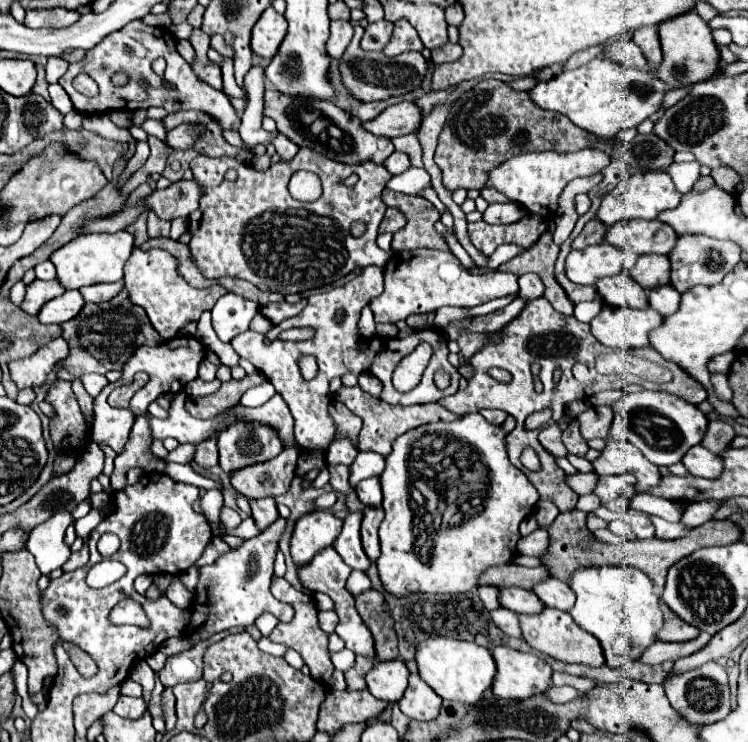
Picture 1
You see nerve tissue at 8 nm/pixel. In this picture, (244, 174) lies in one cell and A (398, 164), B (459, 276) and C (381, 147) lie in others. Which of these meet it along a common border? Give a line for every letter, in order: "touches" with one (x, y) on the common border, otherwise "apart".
A: touches (387, 170)
B: touches (388, 259)
C: touches (338, 160)

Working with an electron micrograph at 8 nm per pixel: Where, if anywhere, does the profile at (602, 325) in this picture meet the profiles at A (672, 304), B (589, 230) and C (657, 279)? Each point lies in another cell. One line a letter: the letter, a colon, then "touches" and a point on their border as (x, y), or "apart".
A: touches (657, 312)
B: apart
C: apart

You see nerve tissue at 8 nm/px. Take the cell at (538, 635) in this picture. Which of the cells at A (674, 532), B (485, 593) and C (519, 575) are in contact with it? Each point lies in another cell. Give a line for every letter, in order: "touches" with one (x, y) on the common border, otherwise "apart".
A: apart
B: apart
C: apart

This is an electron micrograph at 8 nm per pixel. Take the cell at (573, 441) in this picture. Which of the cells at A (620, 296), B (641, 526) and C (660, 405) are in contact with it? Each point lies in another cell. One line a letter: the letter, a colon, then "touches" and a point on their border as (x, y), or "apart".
A: apart
B: apart
C: apart

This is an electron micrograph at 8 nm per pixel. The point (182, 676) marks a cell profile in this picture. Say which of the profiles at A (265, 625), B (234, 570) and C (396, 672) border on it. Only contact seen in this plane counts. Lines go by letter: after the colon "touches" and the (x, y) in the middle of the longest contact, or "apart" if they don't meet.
A: apart
B: touches (204, 639)
C: apart

